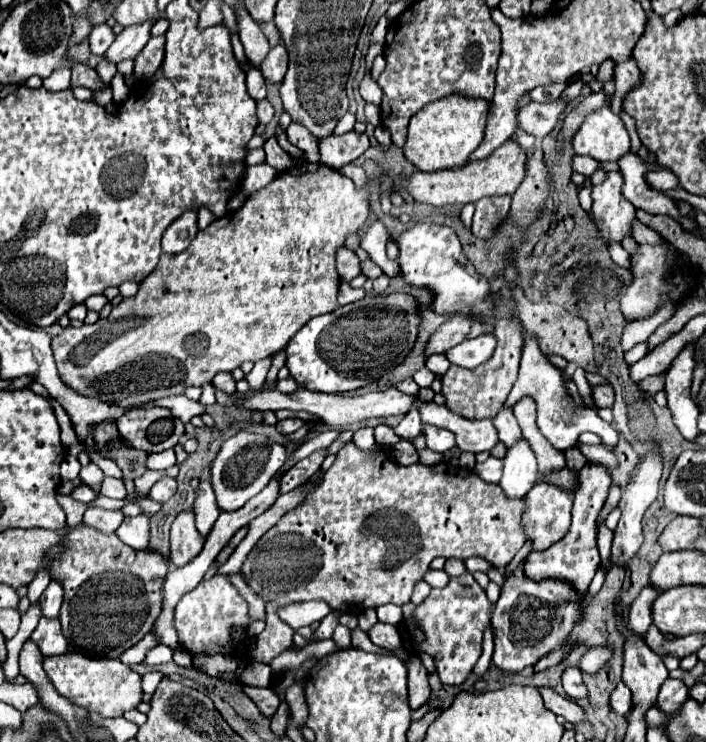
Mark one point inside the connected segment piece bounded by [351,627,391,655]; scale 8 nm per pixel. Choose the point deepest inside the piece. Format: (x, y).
(359, 639)

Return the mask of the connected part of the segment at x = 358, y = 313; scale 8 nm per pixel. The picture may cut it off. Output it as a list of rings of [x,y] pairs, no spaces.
[[[393,293],[389,297],[369,295],[361,301],[337,307],[325,317],[313,317],[307,321],[301,333],[285,347],[289,375],[299,387],[317,393],[347,393],[395,369],[411,351],[421,317],[417,303],[405,293]]]

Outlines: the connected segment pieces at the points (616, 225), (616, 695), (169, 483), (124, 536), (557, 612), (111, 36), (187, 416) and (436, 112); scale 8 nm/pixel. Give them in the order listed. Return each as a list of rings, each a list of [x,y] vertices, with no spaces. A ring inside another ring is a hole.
[[[611,171],[607,181],[593,185],[593,209],[591,219],[599,229],[601,241],[621,241],[625,235],[631,235],[631,221],[635,217],[635,207],[621,195],[623,175]]]
[[[623,681],[611,693],[611,701],[609,703],[611,703],[611,709],[617,715],[627,715],[627,711],[631,709],[631,693],[629,693],[629,687]]]
[[[161,477],[153,487],[151,487],[151,499],[165,503],[167,499],[171,499],[177,491],[177,481],[173,477]]]
[[[137,515],[137,517],[127,517],[119,529],[117,529],[117,537],[133,547],[133,549],[147,549],[149,547],[149,519],[145,515]]]
[[[517,569],[511,577],[505,579],[505,583],[501,587],[501,597],[499,597],[499,601],[495,605],[495,611],[491,615],[493,641],[495,641],[495,651],[493,651],[491,663],[497,669],[505,671],[505,673],[519,673],[525,667],[533,667],[541,657],[551,653],[555,647],[563,645],[563,641],[571,633],[573,625],[581,617],[579,601],[581,601],[581,597],[573,591],[573,587],[569,583],[565,583],[565,581],[541,581],[541,583],[535,583],[535,581],[527,579],[521,573],[521,569]]]
[[[99,25],[91,31],[91,35],[87,39],[89,39],[93,55],[105,55],[109,45],[115,41],[115,33],[109,25]]]
[[[171,395],[171,397],[163,397],[163,399],[155,399],[155,401],[151,401],[151,405],[169,409],[173,413],[173,417],[181,419],[183,423],[189,423],[193,417],[199,417],[205,413],[205,409],[199,401],[191,401],[185,395]]]
[[[445,97],[441,101],[425,105],[409,123],[403,155],[419,171],[441,171],[441,169],[455,169],[467,165],[469,155],[483,141],[489,105],[491,103],[487,101],[477,101],[467,97]]]

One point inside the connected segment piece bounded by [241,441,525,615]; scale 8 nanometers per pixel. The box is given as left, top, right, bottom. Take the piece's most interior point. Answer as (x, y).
(366, 535)

